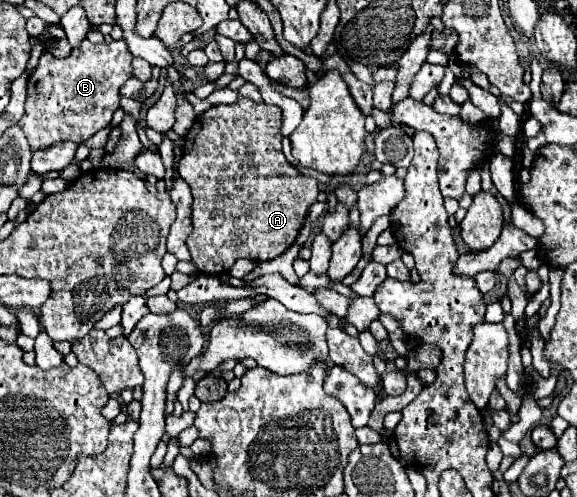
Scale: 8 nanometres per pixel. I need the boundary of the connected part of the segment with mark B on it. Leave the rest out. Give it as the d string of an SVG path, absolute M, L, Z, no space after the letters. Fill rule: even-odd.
M85 39L65 59L43 53L37 69L29 77L25 115L19 121L31 153L43 151L59 141L83 143L97 131L109 127L113 113L119 107L119 89L131 79L131 61L133 55L125 39L113 39L111 43L91 43Z

